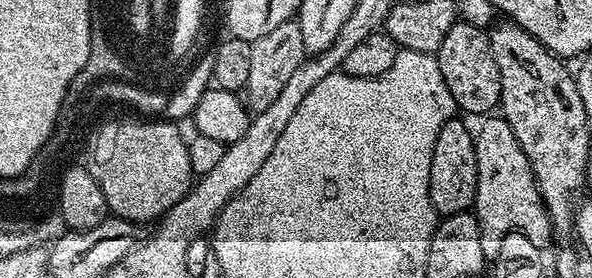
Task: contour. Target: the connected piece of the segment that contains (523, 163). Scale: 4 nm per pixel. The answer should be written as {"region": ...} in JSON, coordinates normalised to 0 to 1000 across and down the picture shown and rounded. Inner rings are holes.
{"region":[[[828,414],[816,435],[821,439],[801,478],[807,655],[797,741],[811,817],[811,888],[818,888],[823,932],[833,932],[845,917],[845,874],[860,838],[877,838],[899,860],[899,874],[910,888],[922,888],[939,827],[909,683],[909,647],[902,637],[895,579],[878,514],[872,514],[872,486],[853,421]]]}

